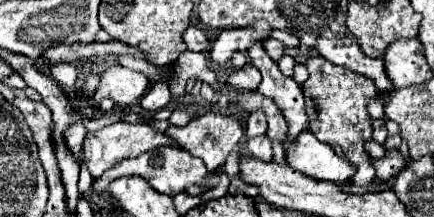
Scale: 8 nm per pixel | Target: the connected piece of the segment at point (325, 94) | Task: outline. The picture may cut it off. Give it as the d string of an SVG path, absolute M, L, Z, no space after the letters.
M321 55L309 57L303 65L309 71L309 79L303 83L309 131L319 141L343 149L347 161L355 167L355 175L351 177L353 185L359 187L373 185L375 167L371 155L365 151L365 143L373 141L373 125L371 125L373 119L367 111L367 105L377 97L375 81L353 71L337 71L337 67L327 59L323 59Z

